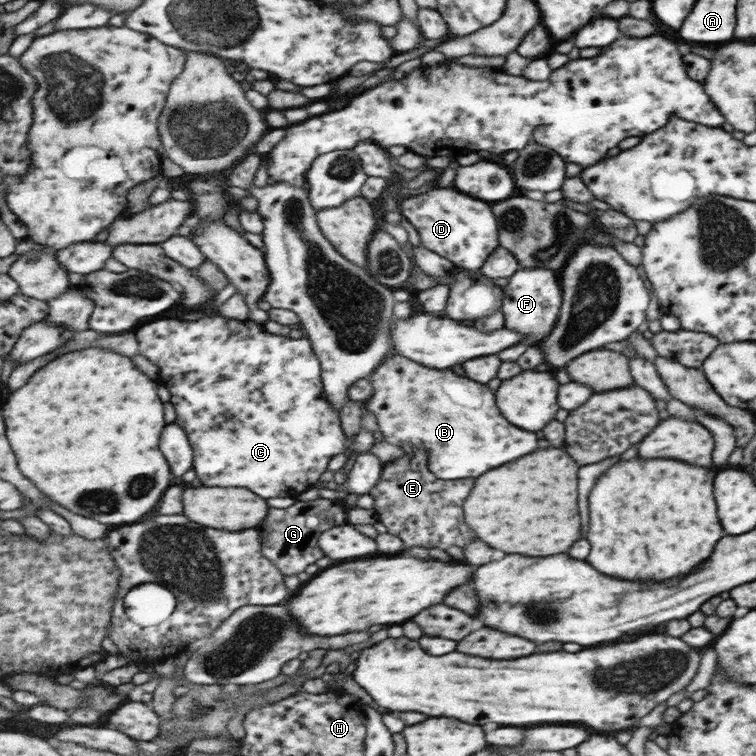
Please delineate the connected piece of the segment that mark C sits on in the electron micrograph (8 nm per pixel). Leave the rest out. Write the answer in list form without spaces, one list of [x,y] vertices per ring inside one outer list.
[[[224,315],[205,316],[201,320],[157,320],[145,322],[138,326],[135,334],[138,339],[139,352],[154,363],[160,370],[159,381],[171,391],[171,400],[176,412],[175,422],[187,432],[189,441],[195,448],[195,470],[201,474],[199,480],[205,486],[223,486],[223,488],[251,488],[255,494],[263,498],[296,498],[297,495],[311,486],[316,485],[317,479],[327,469],[328,462],[337,454],[346,452],[346,438],[340,426],[339,412],[332,403],[327,402],[320,382],[320,363],[312,344],[306,338],[293,339],[289,336],[271,334],[265,330],[264,324],[255,320],[233,319]]]

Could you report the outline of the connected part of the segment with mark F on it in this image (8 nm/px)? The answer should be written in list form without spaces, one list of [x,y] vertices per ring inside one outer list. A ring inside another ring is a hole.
[[[518,268],[510,277],[506,286],[503,304],[500,310],[503,314],[505,328],[527,334],[529,338],[543,338],[555,323],[559,304],[561,304],[561,289],[553,270],[546,268]]]

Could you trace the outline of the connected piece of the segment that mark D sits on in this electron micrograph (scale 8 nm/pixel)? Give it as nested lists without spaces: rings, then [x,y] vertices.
[[[437,188],[417,196],[405,196],[398,206],[403,218],[417,231],[422,247],[446,258],[455,268],[479,270],[485,258],[499,246],[497,224],[489,204],[473,200],[451,188]]]

